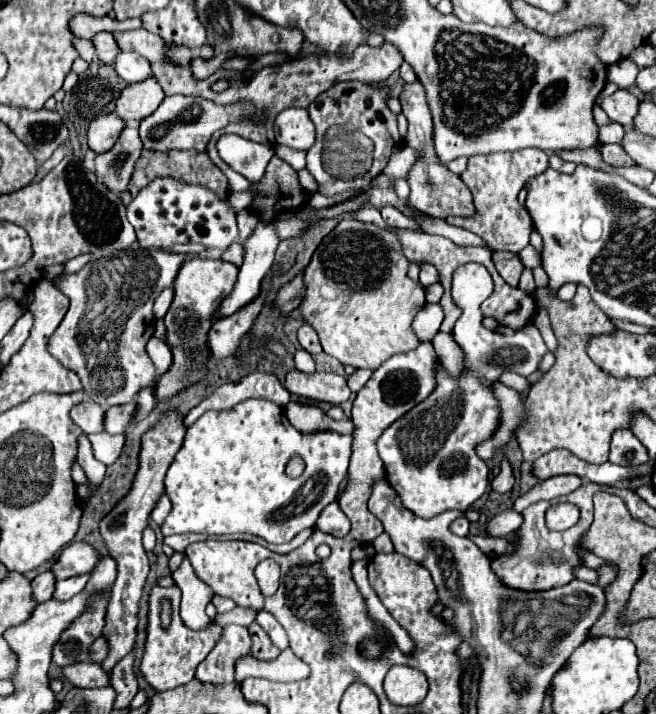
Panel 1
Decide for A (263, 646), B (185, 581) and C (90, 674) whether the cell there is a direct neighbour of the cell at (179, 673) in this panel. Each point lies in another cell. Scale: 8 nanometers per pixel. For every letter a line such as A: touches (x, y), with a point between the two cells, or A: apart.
A: apart
B: touches (181, 617)
C: apart

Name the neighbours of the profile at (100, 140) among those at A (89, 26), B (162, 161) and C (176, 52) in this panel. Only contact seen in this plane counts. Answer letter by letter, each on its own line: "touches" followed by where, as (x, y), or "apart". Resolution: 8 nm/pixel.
A: apart
B: apart
C: apart

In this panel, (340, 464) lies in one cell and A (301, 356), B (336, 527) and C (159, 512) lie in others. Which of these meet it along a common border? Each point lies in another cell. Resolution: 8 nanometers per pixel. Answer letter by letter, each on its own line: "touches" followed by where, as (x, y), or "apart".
A: apart
B: touches (321, 511)
C: touches (169, 511)

